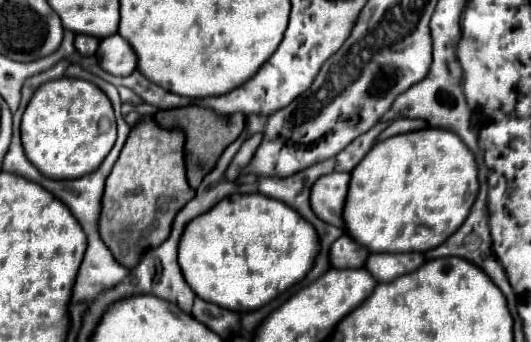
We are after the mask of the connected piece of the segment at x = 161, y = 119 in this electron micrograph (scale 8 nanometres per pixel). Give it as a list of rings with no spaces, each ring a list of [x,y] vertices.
[[[189,105],[189,107],[179,107],[179,109],[167,109],[167,111],[157,111],[155,113],[155,121],[161,127],[179,127],[185,131],[187,135],[187,143],[185,143],[185,163],[187,163],[187,181],[193,189],[199,187],[199,183],[203,181],[203,177],[215,167],[217,159],[221,157],[223,149],[235,141],[235,137],[239,137],[239,133],[245,127],[245,115],[243,113],[233,113],[233,115],[219,115],[213,109],[207,107],[197,107],[197,105]]]

